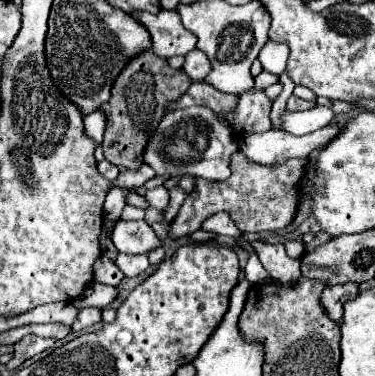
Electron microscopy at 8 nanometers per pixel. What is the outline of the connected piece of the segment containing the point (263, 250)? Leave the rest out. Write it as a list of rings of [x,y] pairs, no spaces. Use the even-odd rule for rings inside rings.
[[[253,241],[251,245],[257,251],[265,271],[273,277],[273,281],[281,283],[283,287],[291,287],[299,281],[299,261],[287,257],[283,245],[265,245],[259,241]]]

